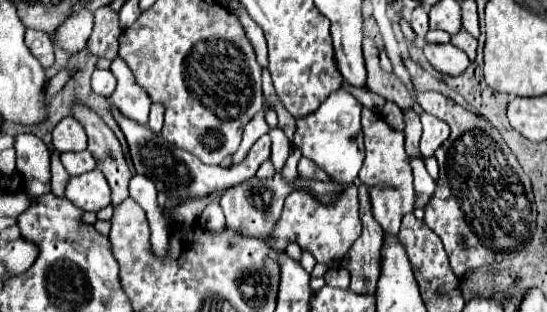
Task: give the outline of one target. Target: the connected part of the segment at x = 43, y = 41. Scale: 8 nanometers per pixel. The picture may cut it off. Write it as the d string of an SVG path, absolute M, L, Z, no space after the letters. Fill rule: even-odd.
M26 31L26 45L30 53L40 61L42 67L50 67L54 63L54 49L46 33L40 31Z

